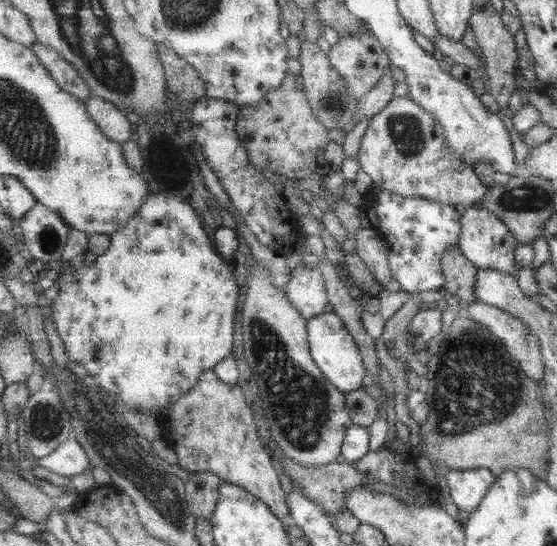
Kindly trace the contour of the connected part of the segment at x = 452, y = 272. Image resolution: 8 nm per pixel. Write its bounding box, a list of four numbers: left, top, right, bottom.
[442,247,480,303]

